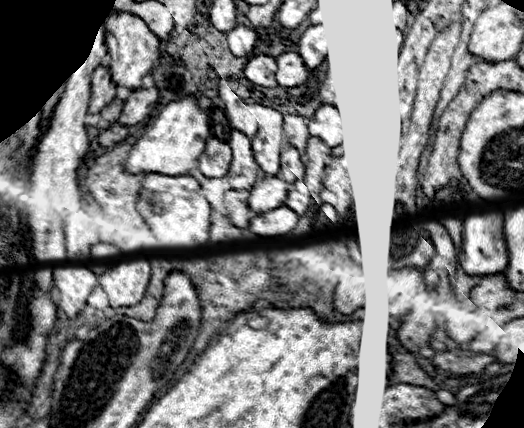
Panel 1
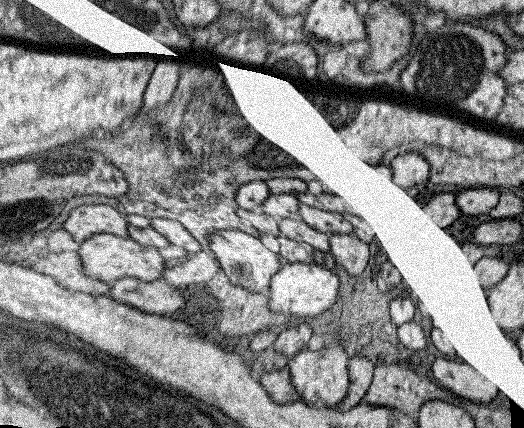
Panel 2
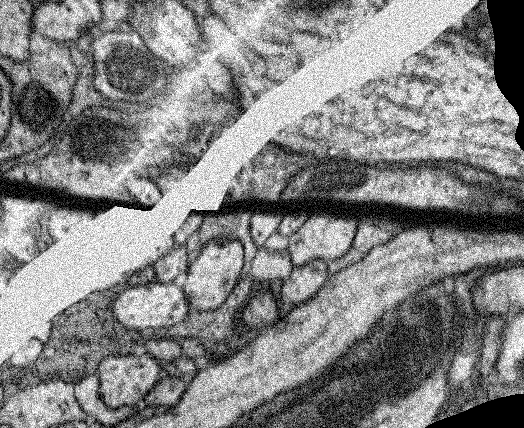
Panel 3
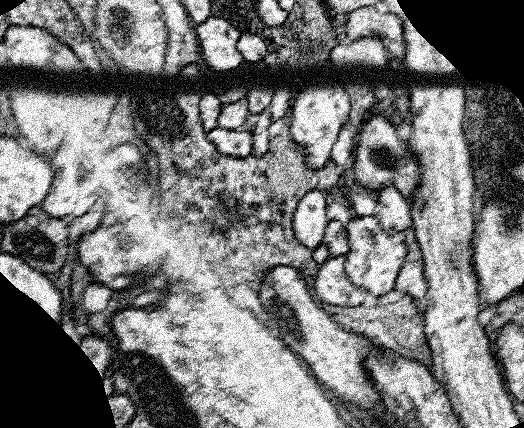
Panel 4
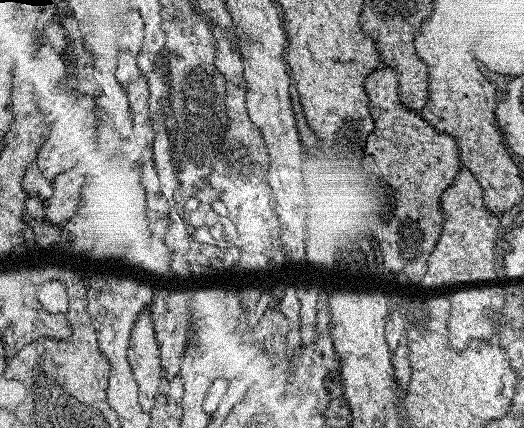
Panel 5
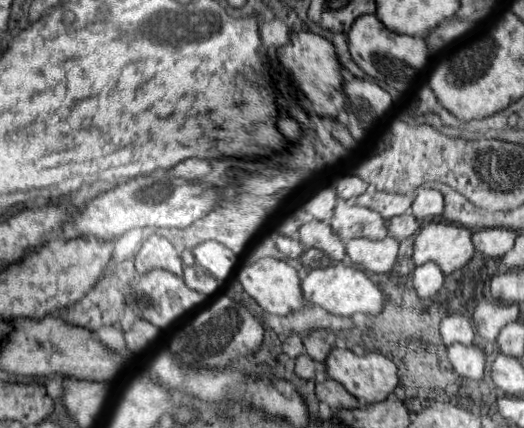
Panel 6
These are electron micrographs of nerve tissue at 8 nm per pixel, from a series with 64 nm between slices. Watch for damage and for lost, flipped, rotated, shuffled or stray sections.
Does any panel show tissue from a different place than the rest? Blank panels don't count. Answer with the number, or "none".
5

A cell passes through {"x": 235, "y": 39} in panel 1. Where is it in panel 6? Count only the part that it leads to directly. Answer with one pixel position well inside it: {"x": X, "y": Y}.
{"x": 460, "y": 328}

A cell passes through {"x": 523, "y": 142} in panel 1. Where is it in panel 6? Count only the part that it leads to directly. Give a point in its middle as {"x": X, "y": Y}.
{"x": 483, "y": 64}

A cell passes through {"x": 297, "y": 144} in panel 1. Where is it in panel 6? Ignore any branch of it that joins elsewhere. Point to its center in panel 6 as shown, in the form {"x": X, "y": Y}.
{"x": 403, "y": 226}

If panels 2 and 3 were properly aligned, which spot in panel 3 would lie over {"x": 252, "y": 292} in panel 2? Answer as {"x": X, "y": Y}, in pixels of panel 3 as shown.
{"x": 216, "y": 306}

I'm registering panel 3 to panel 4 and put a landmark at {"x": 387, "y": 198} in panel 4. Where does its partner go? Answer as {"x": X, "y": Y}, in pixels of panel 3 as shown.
{"x": 292, "y": 286}

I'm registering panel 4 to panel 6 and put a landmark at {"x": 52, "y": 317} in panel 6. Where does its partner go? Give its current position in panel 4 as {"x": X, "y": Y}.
{"x": 435, "y": 368}

